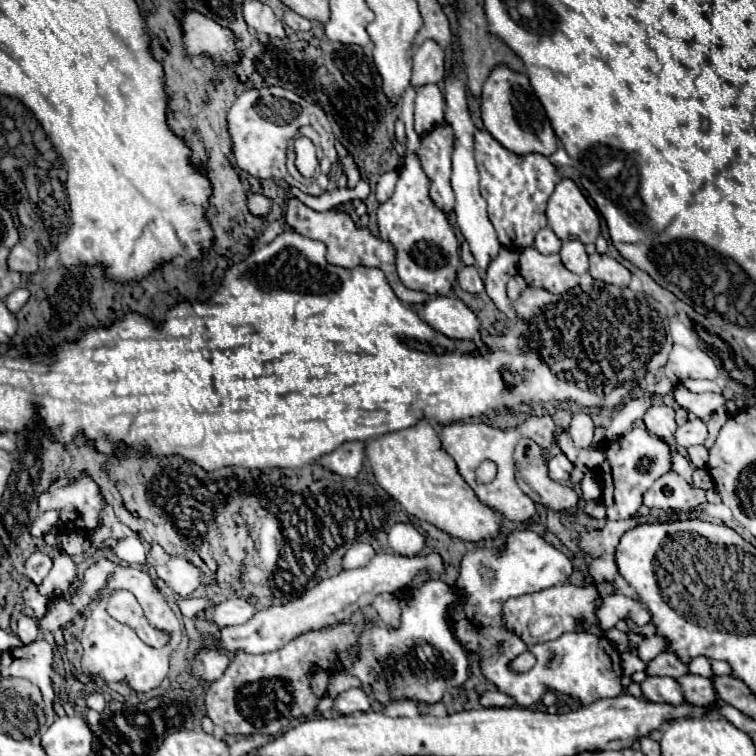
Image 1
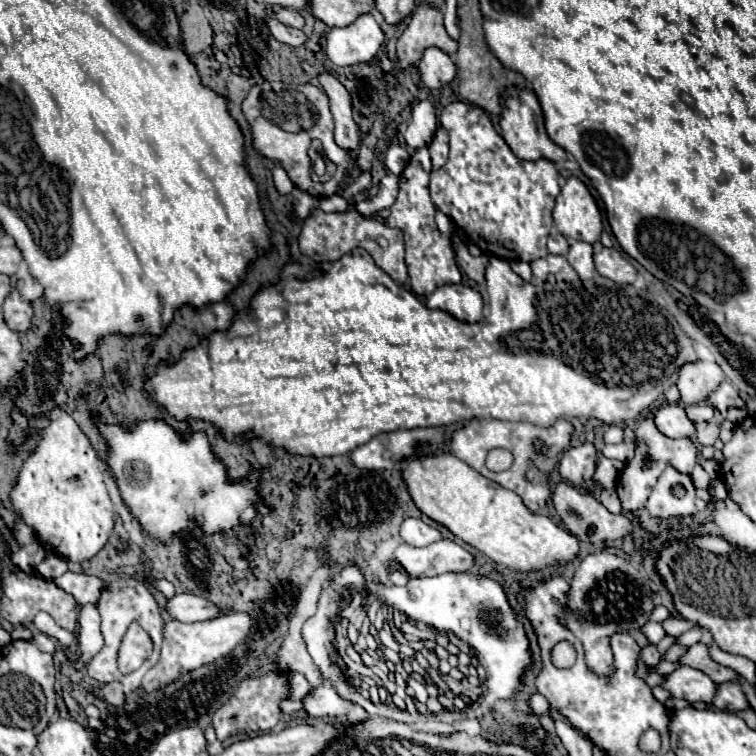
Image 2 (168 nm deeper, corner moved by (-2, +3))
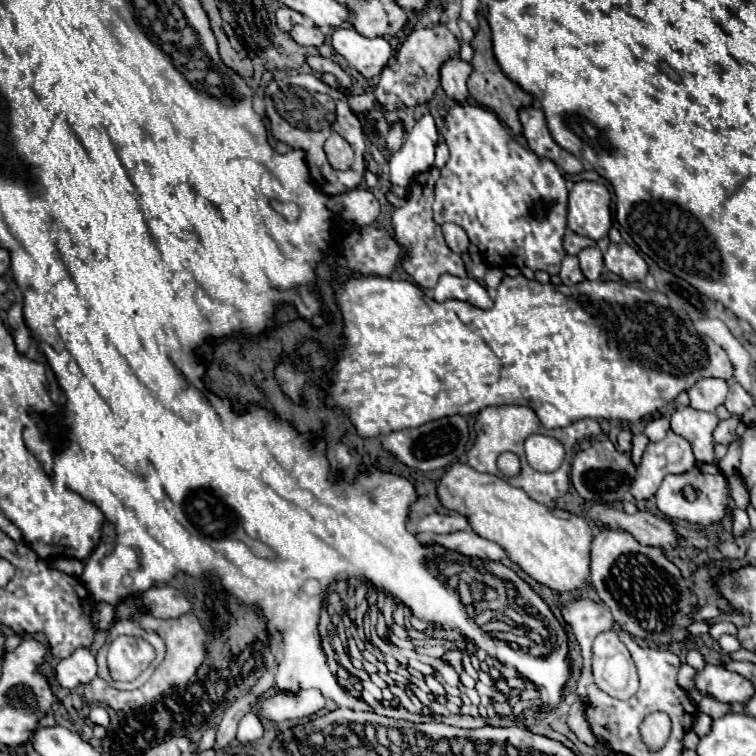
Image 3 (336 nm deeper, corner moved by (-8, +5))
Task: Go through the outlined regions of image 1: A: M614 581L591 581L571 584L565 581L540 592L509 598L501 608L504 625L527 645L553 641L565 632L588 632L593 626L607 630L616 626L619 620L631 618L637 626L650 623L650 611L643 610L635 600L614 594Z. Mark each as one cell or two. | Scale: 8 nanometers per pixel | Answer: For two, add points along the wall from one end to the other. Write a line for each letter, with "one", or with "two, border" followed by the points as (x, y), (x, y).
A: two, border (613, 593), (608, 593), (601, 599), (596, 610), (598, 625)

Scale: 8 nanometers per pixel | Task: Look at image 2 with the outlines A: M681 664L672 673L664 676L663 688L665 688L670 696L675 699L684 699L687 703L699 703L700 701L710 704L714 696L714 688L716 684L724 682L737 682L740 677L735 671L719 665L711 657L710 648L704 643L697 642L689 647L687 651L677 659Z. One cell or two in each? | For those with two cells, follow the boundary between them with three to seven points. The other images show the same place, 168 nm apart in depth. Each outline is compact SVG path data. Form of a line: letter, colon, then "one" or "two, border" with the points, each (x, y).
A: two, border (681, 665), (684, 664), (701, 670), (715, 684)

